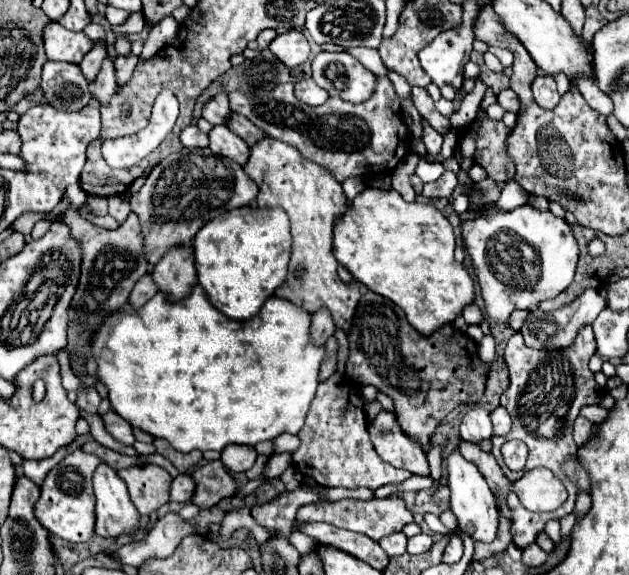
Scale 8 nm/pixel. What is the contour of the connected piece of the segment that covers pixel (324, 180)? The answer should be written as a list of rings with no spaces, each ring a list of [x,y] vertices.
[[[265,137],[255,147],[251,147],[251,157],[243,169],[259,187],[257,205],[263,209],[281,207],[291,221],[293,255],[289,263],[289,275],[285,285],[275,291],[275,297],[295,303],[309,315],[325,307],[329,309],[335,325],[349,333],[357,303],[361,299],[361,283],[353,279],[351,285],[347,285],[337,275],[337,259],[333,255],[333,227],[337,217],[343,215],[347,207],[341,185],[329,171],[303,159],[301,153],[297,153],[291,145],[271,137]]]

